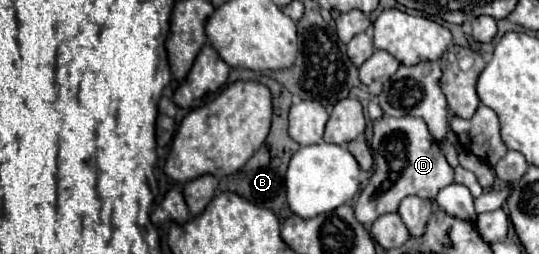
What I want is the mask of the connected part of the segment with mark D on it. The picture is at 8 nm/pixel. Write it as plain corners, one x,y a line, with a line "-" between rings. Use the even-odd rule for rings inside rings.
382,115
372,125
374,137
370,147
374,153
374,173
354,207
354,215
360,223
374,223
380,215
394,213
406,195
434,199
442,187
454,181
454,169
448,165
438,141
428,133
428,127
420,117

